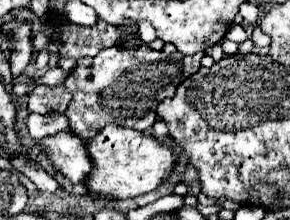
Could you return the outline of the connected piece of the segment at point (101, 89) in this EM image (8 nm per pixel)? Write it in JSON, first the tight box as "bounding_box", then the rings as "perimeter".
{"bounding_box":[65,36,203,140],"perimeter":[[[139,36],[125,40],[123,46],[99,50],[97,56],[79,58],[65,88],[73,96],[67,106],[71,132],[83,140],[99,132],[105,124],[119,124],[137,132],[149,130],[157,120],[157,104],[175,94],[175,88],[199,70],[203,54],[169,58],[163,50],[151,50]]]}

